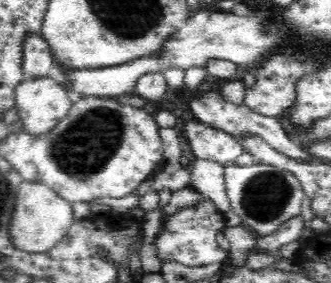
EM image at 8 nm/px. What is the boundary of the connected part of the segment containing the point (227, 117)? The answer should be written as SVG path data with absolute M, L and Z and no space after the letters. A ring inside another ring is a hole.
M218 88L209 92L203 92L197 95L193 101L189 102L188 109L193 113L195 120L206 123L221 131L225 130L229 135L236 137L238 140L239 137L243 137L243 135L252 135L253 137L256 135L256 137L263 138L265 143L268 143L271 147L289 157L297 158L297 160L303 162L313 160L313 158L311 158L312 155L301 147L301 143L298 142L297 138L288 132L284 122L261 115L257 112L251 112L245 105L238 106L229 103L225 98L219 96L220 93L218 93L217 89Z

